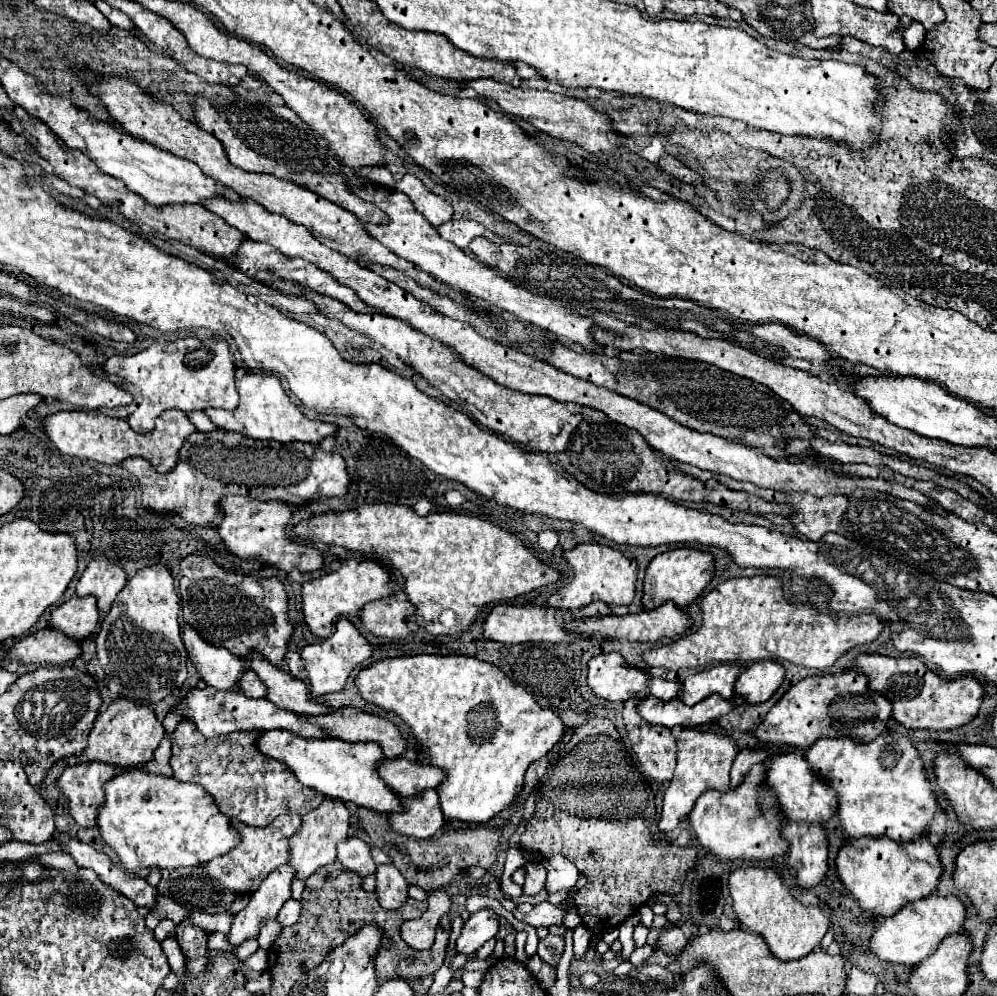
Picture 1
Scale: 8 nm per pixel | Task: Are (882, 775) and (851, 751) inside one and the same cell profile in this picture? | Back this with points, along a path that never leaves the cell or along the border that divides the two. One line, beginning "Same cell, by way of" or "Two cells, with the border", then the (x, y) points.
Same cell, by way of (861, 765)

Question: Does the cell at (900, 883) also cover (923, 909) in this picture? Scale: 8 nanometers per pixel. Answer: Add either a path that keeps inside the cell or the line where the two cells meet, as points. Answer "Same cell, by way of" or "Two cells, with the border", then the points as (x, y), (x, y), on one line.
Two cells, with the border (877, 920), (891, 917), (909, 902), (922, 900), (929, 897), (929, 894), (937, 892)

